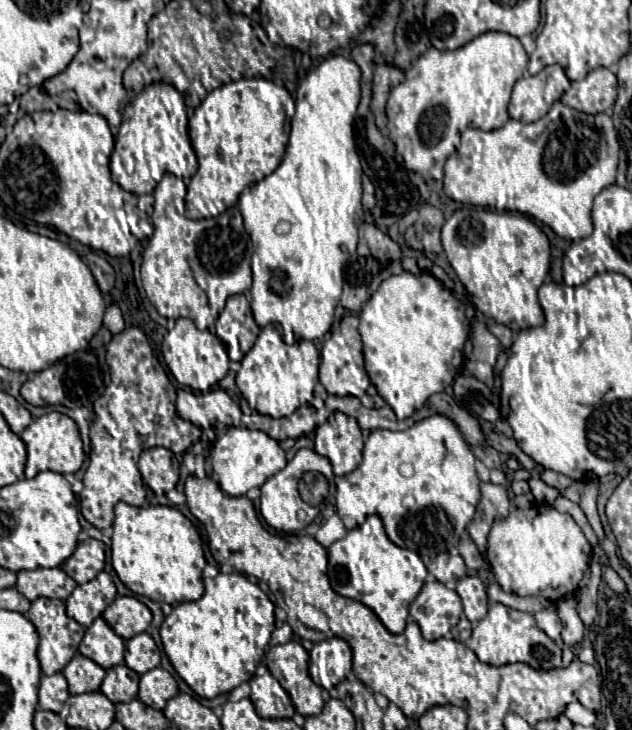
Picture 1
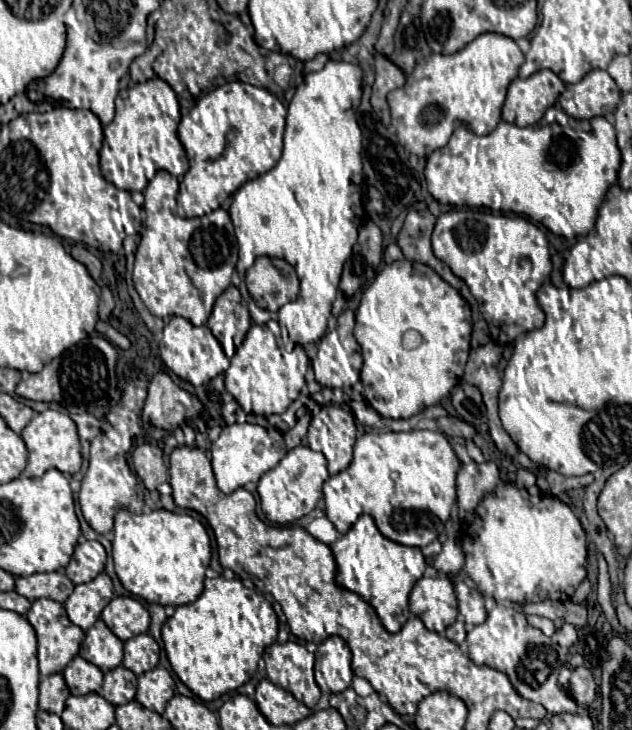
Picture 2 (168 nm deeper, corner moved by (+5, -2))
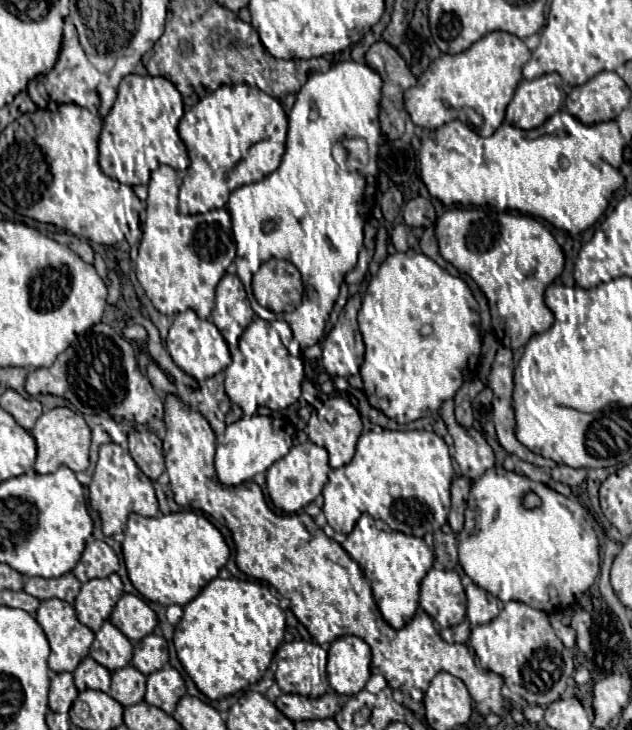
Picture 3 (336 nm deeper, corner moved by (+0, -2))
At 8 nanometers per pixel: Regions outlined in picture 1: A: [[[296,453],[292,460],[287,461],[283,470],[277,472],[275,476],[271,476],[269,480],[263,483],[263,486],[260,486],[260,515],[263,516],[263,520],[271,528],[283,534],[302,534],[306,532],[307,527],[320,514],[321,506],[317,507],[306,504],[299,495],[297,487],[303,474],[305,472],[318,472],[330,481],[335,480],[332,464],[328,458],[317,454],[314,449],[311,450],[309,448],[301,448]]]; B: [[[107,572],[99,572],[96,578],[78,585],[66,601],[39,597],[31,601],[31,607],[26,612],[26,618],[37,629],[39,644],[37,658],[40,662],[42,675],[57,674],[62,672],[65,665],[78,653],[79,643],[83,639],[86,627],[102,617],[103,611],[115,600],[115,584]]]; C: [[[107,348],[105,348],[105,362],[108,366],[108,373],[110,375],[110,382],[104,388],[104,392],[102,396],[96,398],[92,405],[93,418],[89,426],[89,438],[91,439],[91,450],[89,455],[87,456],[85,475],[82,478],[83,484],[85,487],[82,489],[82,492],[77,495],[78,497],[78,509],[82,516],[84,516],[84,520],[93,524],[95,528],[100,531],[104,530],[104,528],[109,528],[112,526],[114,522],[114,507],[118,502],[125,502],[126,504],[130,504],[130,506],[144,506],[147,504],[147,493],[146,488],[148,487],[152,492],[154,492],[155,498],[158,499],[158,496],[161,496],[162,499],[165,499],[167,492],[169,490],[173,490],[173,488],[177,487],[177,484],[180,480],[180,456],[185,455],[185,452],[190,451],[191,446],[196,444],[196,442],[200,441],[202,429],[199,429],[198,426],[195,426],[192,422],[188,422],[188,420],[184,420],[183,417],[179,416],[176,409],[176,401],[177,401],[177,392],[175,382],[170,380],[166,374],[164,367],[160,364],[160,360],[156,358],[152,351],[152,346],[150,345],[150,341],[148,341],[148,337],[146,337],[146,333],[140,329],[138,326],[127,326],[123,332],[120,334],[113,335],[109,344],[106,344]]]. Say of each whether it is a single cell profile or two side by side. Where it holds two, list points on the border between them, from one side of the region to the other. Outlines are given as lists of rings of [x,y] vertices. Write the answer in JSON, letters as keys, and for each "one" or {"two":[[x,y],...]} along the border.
{"A":"one","B":{"two":[[64,601],[65,612],[85,627]]},"C":{"two":[[179,456],[164,446],[145,449],[139,455],[137,464],[142,481],[147,486]]}}

